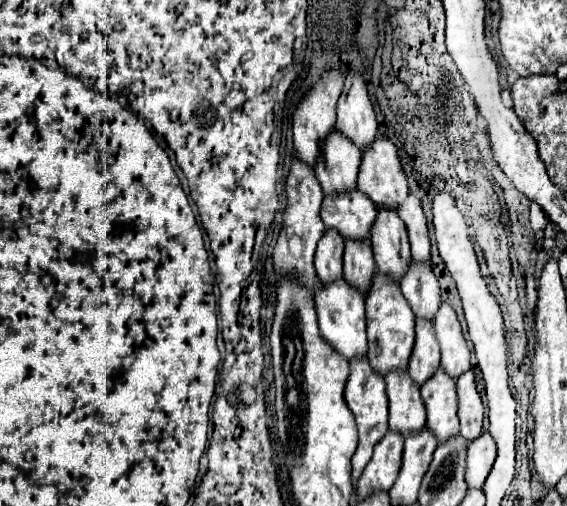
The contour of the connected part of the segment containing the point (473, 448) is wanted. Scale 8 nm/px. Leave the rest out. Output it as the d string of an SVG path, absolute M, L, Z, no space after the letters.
M482 432L476 440L468 444L468 466L466 466L466 484L472 488L482 488L484 480L496 458L496 444L490 432Z

